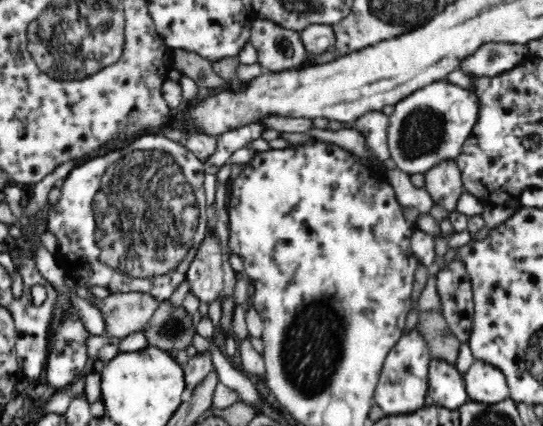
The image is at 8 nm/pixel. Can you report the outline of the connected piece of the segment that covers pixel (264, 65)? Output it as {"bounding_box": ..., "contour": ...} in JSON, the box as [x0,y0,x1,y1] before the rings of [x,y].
{"bounding_box":[250,18,308,71],"contour":[[[257,18],[250,32],[250,42],[258,57],[256,63],[264,71],[300,69],[308,60],[308,51],[300,31],[282,28],[274,21]]]}

